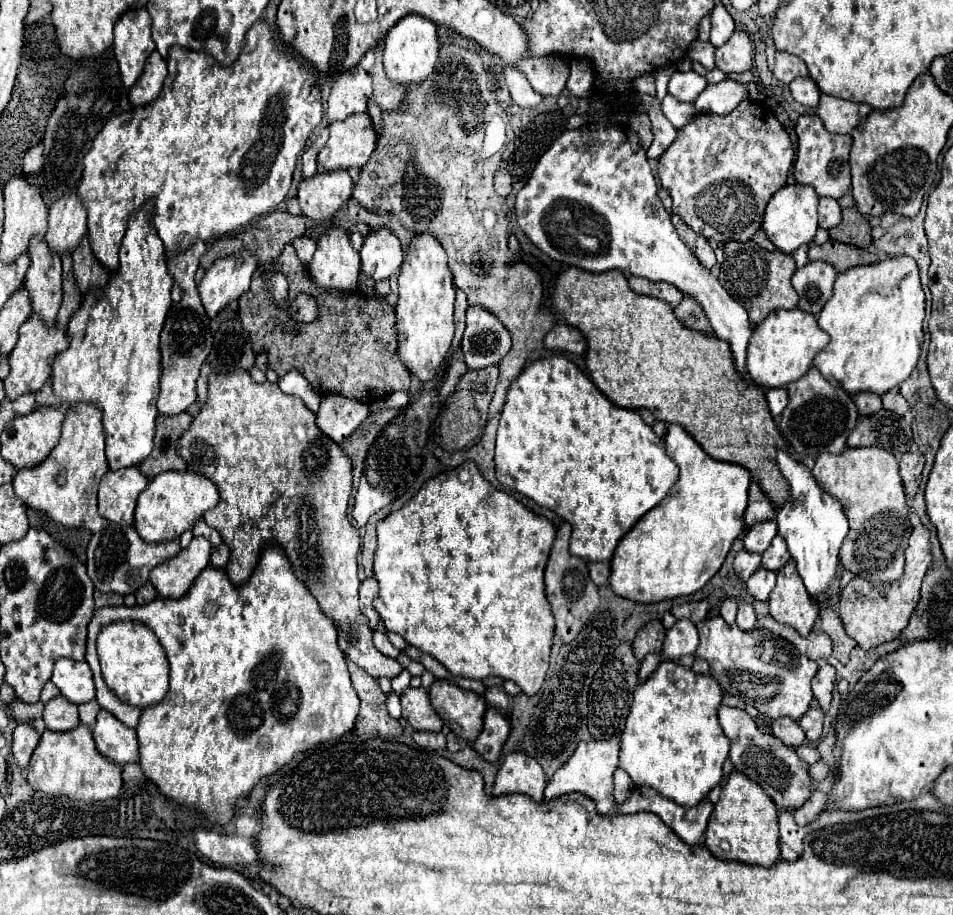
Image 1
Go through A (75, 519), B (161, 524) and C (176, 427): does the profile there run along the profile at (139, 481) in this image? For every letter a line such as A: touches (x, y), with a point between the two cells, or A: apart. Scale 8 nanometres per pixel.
A: touches (96, 498)
B: touches (137, 500)
C: touches (141, 472)

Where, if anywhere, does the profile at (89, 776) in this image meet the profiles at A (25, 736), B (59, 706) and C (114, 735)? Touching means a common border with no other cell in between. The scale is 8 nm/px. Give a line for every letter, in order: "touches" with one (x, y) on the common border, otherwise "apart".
A: touches (33, 751)
B: touches (63, 731)
C: touches (103, 754)

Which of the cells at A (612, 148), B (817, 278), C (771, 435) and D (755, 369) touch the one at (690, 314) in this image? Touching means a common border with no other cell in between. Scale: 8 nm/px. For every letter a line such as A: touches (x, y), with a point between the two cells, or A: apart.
A: touches (701, 309)
B: apart
C: touches (687, 326)
D: apart

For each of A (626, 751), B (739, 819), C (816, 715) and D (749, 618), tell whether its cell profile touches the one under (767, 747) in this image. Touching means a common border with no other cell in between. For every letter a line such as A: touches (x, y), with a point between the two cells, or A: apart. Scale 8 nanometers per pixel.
A: touches (723, 730)
B: touches (760, 786)
C: apart
D: apart

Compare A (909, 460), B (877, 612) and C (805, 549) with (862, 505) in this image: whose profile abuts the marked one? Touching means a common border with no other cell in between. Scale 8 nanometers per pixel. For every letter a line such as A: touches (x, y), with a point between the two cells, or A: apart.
A: touches (902, 482)
B: touches (903, 570)
C: touches (841, 507)

